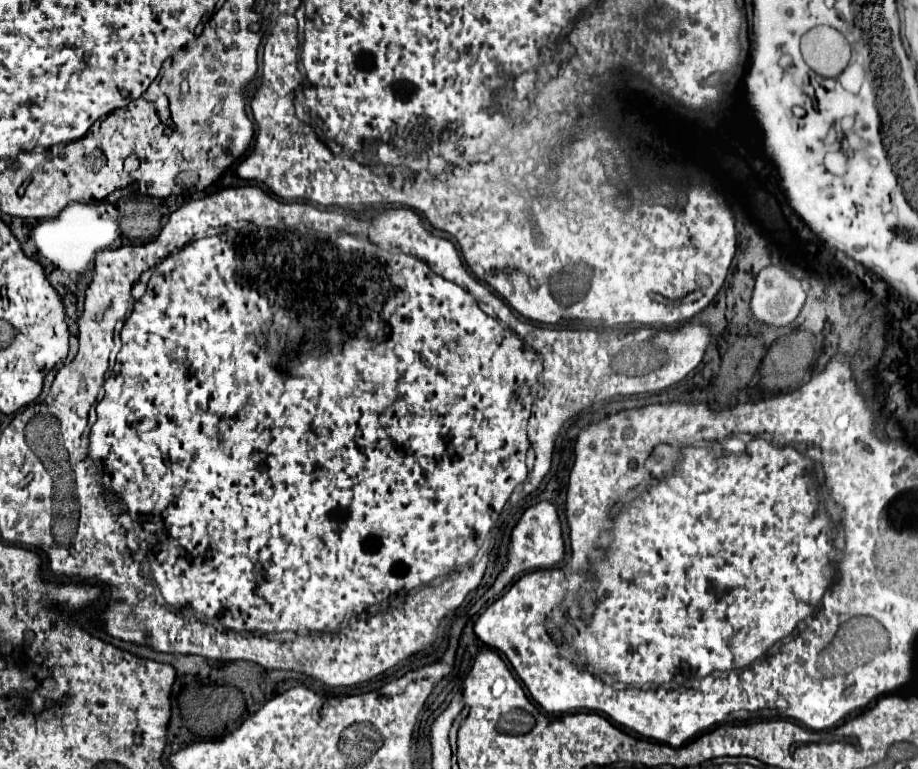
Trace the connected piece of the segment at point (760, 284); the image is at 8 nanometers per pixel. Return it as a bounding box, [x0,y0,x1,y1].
[751,267,805,327]

